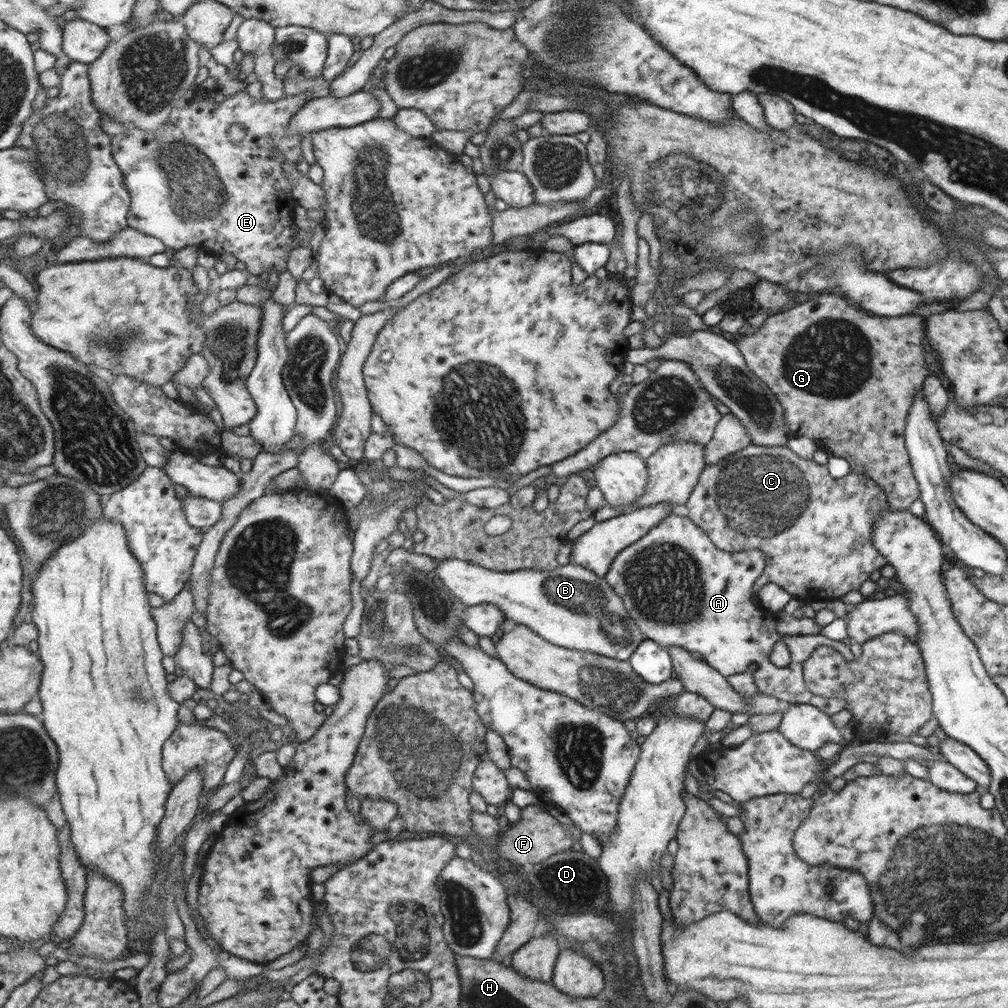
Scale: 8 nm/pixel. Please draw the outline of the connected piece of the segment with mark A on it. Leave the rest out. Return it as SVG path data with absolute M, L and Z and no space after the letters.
M671 514L659 522L657 527L650 528L641 539L630 544L625 550L619 551L603 579L621 597L631 620L634 620L638 628L646 633L647 639L655 641L663 648L679 647L690 653L697 652L701 654L703 661L721 676L749 673L758 692L779 701L783 700L795 705L797 703L811 705L828 715L838 713L846 708L844 695L825 698L811 694L802 679L802 662L822 646L829 646L836 650L847 663L851 662L853 654L841 641L829 640L820 634L793 635L793 638L787 635L785 642L788 643L790 663L785 667L775 668L769 662L769 652L777 636L773 636L775 632L773 624L769 620L765 622L767 614L753 604L753 594L751 594L753 592L751 584L757 582L763 567L764 556L760 550L752 548L732 553L723 552L722 549L715 548L710 537L694 521Z

